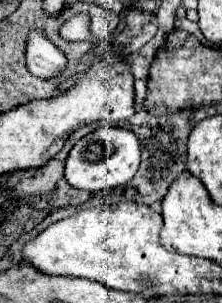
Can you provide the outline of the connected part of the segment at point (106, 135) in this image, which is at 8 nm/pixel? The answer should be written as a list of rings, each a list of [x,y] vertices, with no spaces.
[[[102,127],[96,129],[94,133],[88,133],[72,147],[66,159],[64,177],[76,189],[98,193],[126,185],[136,175],[138,165],[140,165],[140,143],[136,135],[122,127]]]

